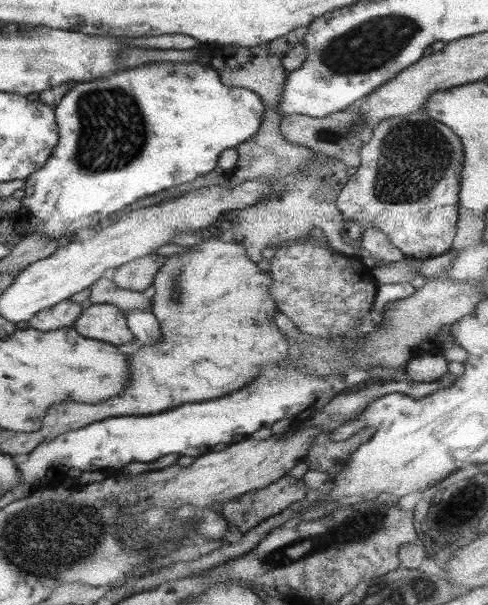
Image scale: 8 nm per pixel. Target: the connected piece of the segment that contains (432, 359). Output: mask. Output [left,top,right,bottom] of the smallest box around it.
[404,353,449,382]

